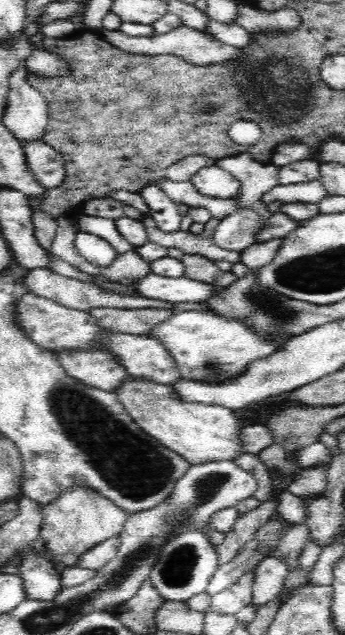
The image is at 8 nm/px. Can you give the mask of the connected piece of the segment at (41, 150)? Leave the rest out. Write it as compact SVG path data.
M18 140L24 155L26 165L36 175L36 181L42 187L54 188L64 182L66 167L64 159L56 149L42 140Z

